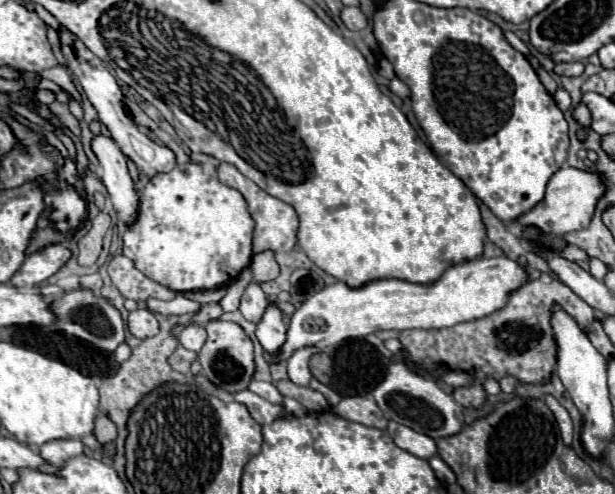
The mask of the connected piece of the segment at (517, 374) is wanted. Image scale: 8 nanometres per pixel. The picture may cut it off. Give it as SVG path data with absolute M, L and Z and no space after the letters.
M541 273L539 279L519 287L515 293L511 293L507 303L509 305L487 317L459 323L449 329L401 331L399 341L403 345L405 359L423 371L431 371L437 365L447 365L453 371L467 371L471 385L453 387L453 399L457 399L461 407L471 409L481 409L487 401L487 391L483 387L487 377L499 381L511 375L519 383L549 383L557 367L557 343L551 327L553 305L559 305L567 315L571 315L583 331L595 317L593 309L565 283L553 279L549 273Z

